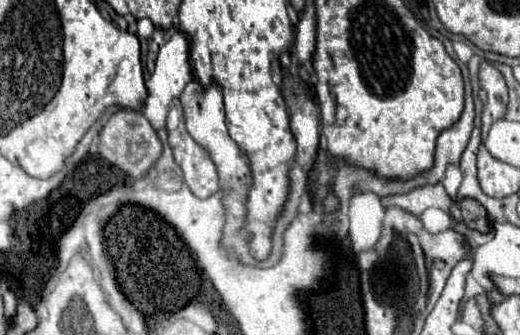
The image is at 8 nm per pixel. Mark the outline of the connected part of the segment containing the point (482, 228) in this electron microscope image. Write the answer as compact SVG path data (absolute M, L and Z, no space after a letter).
M462 200L458 202L460 210L462 210L462 218L464 218L464 224L472 230L478 230L478 232L490 232L490 222L488 222L488 212L482 204L478 204L476 200Z

